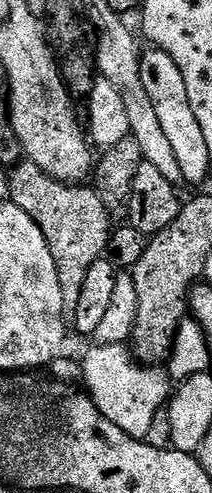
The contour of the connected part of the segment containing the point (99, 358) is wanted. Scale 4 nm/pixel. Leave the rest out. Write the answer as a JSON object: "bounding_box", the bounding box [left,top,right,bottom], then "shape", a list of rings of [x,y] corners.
{"bounding_box":[82,343,170,439],"shape":[[[96,343],[93,346],[84,359],[82,358],[82,384],[85,385],[83,388],[98,407],[98,411],[102,411],[102,415],[106,415],[106,419],[110,419],[110,423],[122,427],[122,431],[126,431],[126,435],[143,439],[146,431],[150,431],[150,423],[154,423],[154,415],[161,413],[169,400],[170,378],[167,372],[160,367],[141,365],[124,345]]]}

